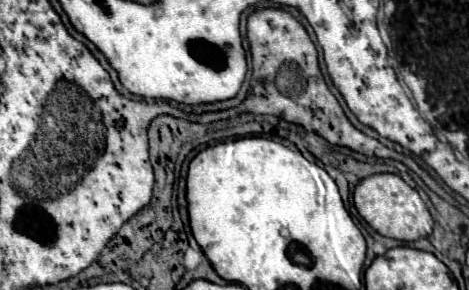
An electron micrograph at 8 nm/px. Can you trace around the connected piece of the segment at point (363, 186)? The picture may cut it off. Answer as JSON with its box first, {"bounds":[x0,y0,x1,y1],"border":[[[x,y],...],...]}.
{"bounds":[354,173,434,243],"border":[[[392,173],[370,175],[370,177],[362,179],[354,189],[354,205],[374,231],[378,231],[384,237],[398,239],[398,241],[410,243],[410,241],[428,237],[434,227],[432,215],[430,215],[426,203],[420,199],[418,191]]]}

